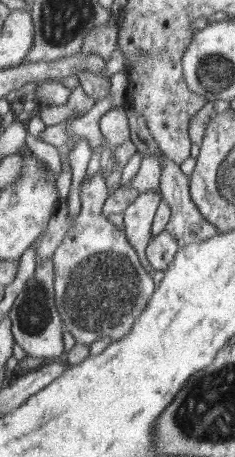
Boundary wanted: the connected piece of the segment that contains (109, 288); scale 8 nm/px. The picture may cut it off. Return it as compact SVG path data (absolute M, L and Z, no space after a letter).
M101 172L83 180L80 191L80 213L75 217L73 227L67 230L51 258L56 270L56 306L67 330L74 336L76 342L84 345L101 342L101 338L116 341L128 336L129 332L132 332L132 326L147 308L155 288L151 276L143 270L141 262L137 260L137 254L133 252L133 248L129 248L127 238L123 238L123 230L117 226L115 236L109 238L113 224L109 224L109 220L101 215L103 204L108 197L105 176Z

